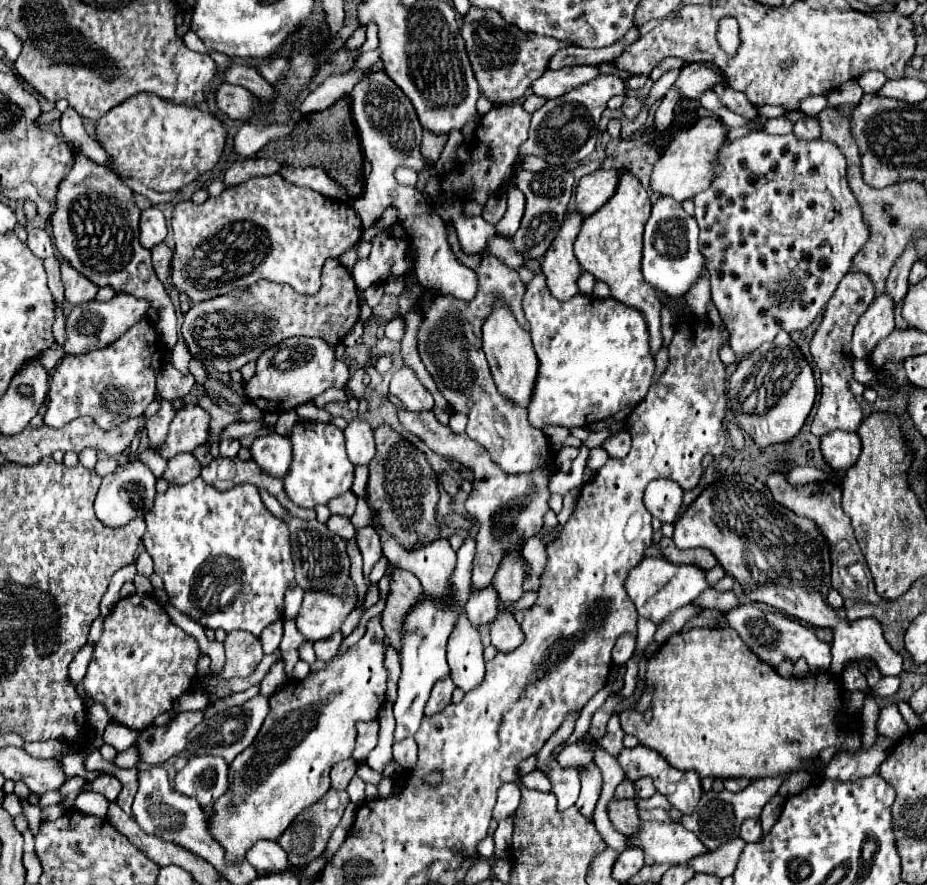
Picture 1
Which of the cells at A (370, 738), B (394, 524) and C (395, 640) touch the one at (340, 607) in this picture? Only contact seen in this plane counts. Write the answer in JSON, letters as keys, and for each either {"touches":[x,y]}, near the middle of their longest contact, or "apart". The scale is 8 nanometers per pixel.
{"A":"apart","B":"apart","C":"apart"}

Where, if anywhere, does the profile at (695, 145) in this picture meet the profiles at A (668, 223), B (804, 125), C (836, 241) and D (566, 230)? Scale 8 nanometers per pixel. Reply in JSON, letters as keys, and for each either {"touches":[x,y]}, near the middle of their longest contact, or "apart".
{"A":{"touches":[672,198]},"B":"apart","C":{"touches":[712,171]},"D":"apart"}

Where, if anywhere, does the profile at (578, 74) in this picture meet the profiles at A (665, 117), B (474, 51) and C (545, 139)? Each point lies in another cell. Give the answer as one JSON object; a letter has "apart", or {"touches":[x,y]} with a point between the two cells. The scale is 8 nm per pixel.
{"A":"apart","B":{"touches":[538,76]},"C":{"touches":[573,88]}}

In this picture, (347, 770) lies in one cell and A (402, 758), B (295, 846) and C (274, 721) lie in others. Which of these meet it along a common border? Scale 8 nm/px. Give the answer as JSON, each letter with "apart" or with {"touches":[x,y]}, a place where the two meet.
{"A":"apart","B":{"touches":[337,790]},"C":{"touches":[332,766]}}

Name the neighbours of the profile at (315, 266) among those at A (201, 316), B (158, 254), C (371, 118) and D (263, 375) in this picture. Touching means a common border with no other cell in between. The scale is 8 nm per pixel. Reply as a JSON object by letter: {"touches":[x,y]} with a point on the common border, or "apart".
{"A":{"touches":[275,282]},"B":{"touches":[170,264]},"C":{"touches":[356,213]},"D":"apart"}

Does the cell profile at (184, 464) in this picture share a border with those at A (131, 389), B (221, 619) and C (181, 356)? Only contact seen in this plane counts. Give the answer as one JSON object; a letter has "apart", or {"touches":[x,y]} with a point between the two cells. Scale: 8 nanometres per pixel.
{"A":"apart","B":{"touches":[185,483]},"C":"apart"}

